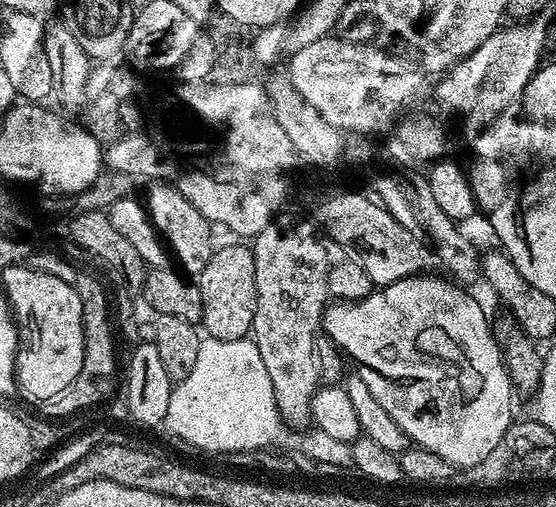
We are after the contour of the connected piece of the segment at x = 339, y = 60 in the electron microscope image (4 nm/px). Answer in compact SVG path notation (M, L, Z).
M335 34L319 38L286 60L288 81L341 133L369 138L389 135L397 118L411 113L419 100L429 99L430 84L428 88L415 63L407 64L376 47L375 43L346 42Z

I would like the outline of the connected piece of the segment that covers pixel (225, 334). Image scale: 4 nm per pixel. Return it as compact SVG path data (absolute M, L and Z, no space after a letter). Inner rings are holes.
M236 243L240 244L217 247L210 262L206 262L206 270L202 270L198 277L202 300L199 323L205 328L203 331L214 340L243 340L251 333L254 322L254 254L247 243Z

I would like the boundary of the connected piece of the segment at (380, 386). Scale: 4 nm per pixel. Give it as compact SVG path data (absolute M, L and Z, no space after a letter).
M436 274L411 276L410 278L402 278L393 284L377 287L363 300L333 302L324 310L322 327L324 335L336 345L337 349L345 357L348 355L356 363L355 375L360 376L362 382L366 382L366 390L370 390L370 394L374 394L374 398L378 398L378 403L386 410L386 414L390 414L390 418L394 422L398 422L400 429L408 435L409 441L417 448L425 448L438 454L438 458L446 458L446 462L453 464L457 470L464 470L464 468L472 468L475 464L482 463L483 460L485 463L491 457L492 451L502 442L508 428L514 421L514 415L512 415L514 389L512 379L508 376L508 371L504 365L504 358L500 354L500 347L496 344L496 337L492 335L490 316L488 320L483 306L468 293L471 291L457 286L449 279L443 279L439 280Z

